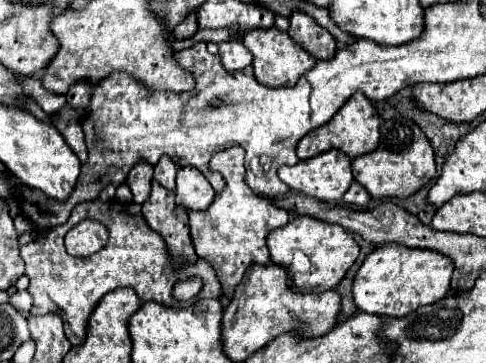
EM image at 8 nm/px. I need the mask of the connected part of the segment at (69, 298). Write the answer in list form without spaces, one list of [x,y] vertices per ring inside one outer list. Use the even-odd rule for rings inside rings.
[[[118,200],[82,202],[72,210],[68,220],[76,220],[76,218],[78,220],[82,220],[82,218],[98,220],[108,228],[110,238],[108,238],[108,244],[100,252],[96,252],[88,258],[70,256],[64,250],[64,234],[70,230],[68,222],[48,230],[46,234],[34,238],[30,244],[20,248],[20,254],[26,262],[26,276],[30,278],[28,292],[42,290],[58,306],[64,324],[68,324],[68,328],[72,332],[72,336],[66,336],[72,346],[78,346],[84,342],[86,324],[88,324],[92,310],[96,308],[96,304],[100,302],[100,298],[104,294],[108,294],[116,288],[122,288],[122,286],[132,288],[142,302],[154,300],[154,302],[160,302],[166,306],[168,304],[178,306],[178,300],[172,298],[172,288],[176,282],[192,276],[192,278],[200,278],[204,284],[200,290],[202,298],[220,298],[222,296],[220,282],[208,262],[198,260],[198,266],[190,266],[190,270],[186,270],[186,274],[174,274],[174,270],[170,270],[170,266],[166,266],[166,262],[170,262],[170,258],[166,258],[166,246],[162,246],[162,238],[158,238],[158,234],[154,234],[154,230],[150,230],[150,226],[146,226],[146,220],[142,218],[138,204],[134,204],[134,202],[122,204]]]

